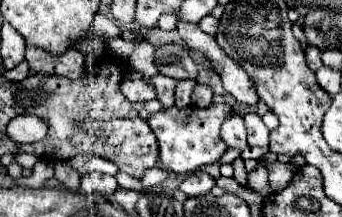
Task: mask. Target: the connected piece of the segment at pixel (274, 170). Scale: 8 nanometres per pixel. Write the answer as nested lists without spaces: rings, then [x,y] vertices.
[[[262,162],[262,166],[268,168],[272,192],[284,190],[284,186],[288,186],[288,182],[292,180],[292,174],[294,174],[294,170],[296,170],[292,164],[286,164],[286,162],[274,162],[274,164]]]

